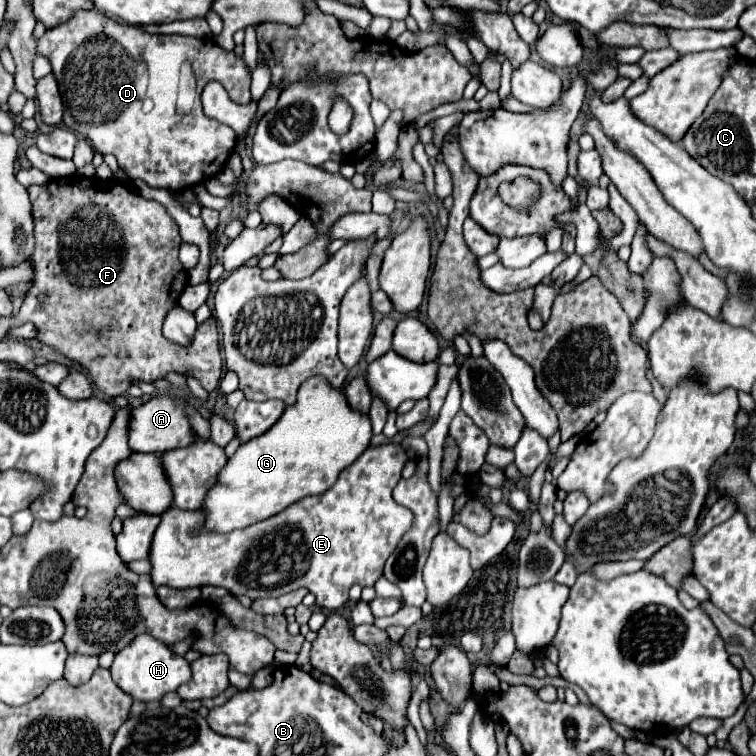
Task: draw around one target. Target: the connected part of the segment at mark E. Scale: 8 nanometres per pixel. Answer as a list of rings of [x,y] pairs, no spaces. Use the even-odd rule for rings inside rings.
[[[400,444],[368,448],[366,452],[360,454],[356,462],[352,462],[348,468],[344,468],[344,472],[340,472],[336,484],[324,494],[306,496],[294,502],[288,510],[282,510],[272,518],[266,518],[248,528],[234,530],[228,534],[206,532],[204,528],[196,532],[204,518],[200,510],[188,512],[188,510],[168,508],[162,514],[162,522],[154,532],[152,546],[148,552],[148,562],[152,564],[150,570],[152,584],[176,588],[176,590],[222,586],[236,598],[248,596],[252,600],[270,598],[270,596],[276,598],[304,586],[316,596],[318,606],[330,610],[340,608],[346,602],[352,584],[374,586],[374,582],[382,576],[384,562],[396,548],[404,530],[410,530],[412,512],[400,506],[392,498],[392,490],[400,480],[404,462],[406,462],[406,452],[402,450]],[[192,530],[196,532],[196,536],[190,534]]]

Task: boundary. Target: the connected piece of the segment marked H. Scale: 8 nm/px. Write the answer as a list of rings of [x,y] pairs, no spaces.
[[[138,634],[134,642],[124,646],[124,650],[116,654],[110,672],[112,680],[124,692],[142,702],[158,702],[166,692],[174,692],[182,682],[188,682],[192,678],[190,662],[184,656],[172,652],[168,644],[152,638],[150,634]]]

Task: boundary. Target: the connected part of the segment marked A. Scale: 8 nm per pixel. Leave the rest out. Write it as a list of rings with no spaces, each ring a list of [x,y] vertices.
[[[154,396],[146,404],[132,410],[128,424],[128,446],[132,452],[164,452],[172,448],[182,448],[192,442],[192,426],[184,412],[184,400],[172,396]]]

